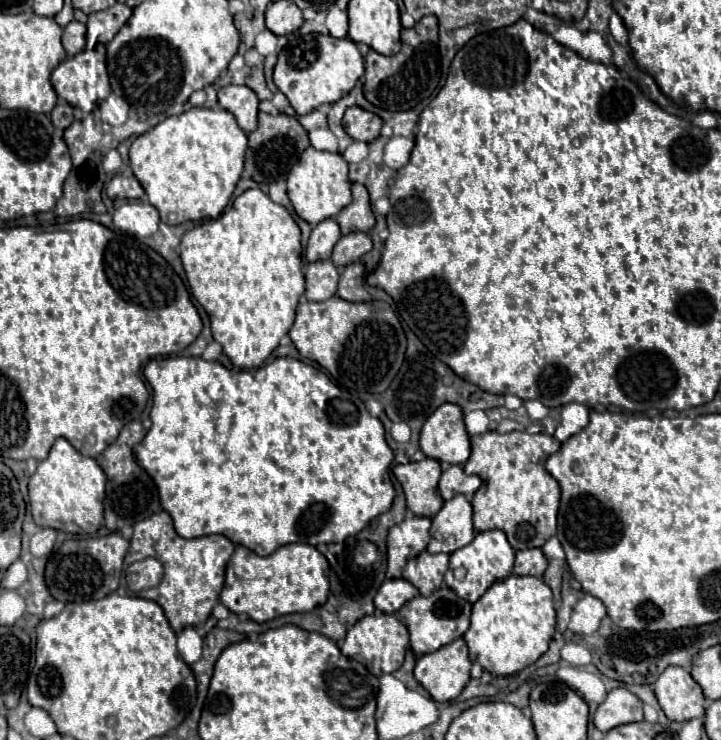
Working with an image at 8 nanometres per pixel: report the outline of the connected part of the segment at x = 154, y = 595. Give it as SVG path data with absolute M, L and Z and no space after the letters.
M159 511L135 523L133 531L135 533L131 539L131 547L125 557L127 565L133 561L143 561L147 557L153 557L165 569L165 577L155 589L145 589L139 591L137 595L161 605L167 621L175 631L181 631L183 627L189 625L203 623L209 617L213 605L219 601L219 593L225 581L225 565L235 545L229 543L229 539L223 535L207 535L197 539L179 537L167 511Z

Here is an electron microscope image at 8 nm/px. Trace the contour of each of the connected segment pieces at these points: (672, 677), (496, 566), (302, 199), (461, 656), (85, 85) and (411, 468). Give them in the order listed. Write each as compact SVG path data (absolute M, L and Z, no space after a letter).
M667 667L653 685L661 709L671 721L705 717L705 695L683 667Z
M501 529L481 531L475 535L475 539L465 545L463 549L457 549L451 553L449 569L445 573L445 583L465 601L475 603L495 581L507 579L513 575L513 561L515 561L515 549L509 545L505 533Z
M307 147L299 161L293 165L287 177L287 193L293 203L295 213L311 225L317 225L323 219L337 215L343 207L351 203L351 181L349 181L349 165L341 153L317 151L315 147Z
M459 637L453 643L419 657L415 665L415 679L427 689L427 693L439 701L453 701L469 683L471 659L467 645Z
M97 44L91 51L81 51L65 59L63 63L59 63L59 67L51 75L51 83L57 95L63 97L69 105L73 105L74 119L83 119L83 111L87 113L93 111L103 99L111 95L111 85L109 85L109 75L107 75L106 46Z
M425 457L417 463L395 465L393 475L405 491L407 507L415 515L433 517L439 513L439 509L443 507L443 497L437 491L437 483L441 477L439 461Z

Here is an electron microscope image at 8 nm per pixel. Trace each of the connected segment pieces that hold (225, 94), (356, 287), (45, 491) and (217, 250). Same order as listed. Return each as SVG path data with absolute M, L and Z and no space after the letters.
M227 85L219 89L219 105L227 111L231 111L239 123L239 127L245 133L251 133L257 129L257 107L259 99L255 91L241 85Z
M361 261L347 265L339 277L337 295L343 297L345 301L371 301L371 295L365 291L363 271L365 271L365 265Z
M59 437L49 457L37 465L37 471L29 479L29 501L35 523L81 537L95 535L103 521L105 481L107 477L95 459L81 455L67 439Z
M247 189L241 193L233 207L221 217L203 221L181 239L181 261L187 273L193 297L203 305L211 319L213 339L223 347L223 353L239 369L255 369L275 351L281 337L289 333L295 321L295 307L305 293L305 277L301 271L301 229L291 213L271 201L261 189Z

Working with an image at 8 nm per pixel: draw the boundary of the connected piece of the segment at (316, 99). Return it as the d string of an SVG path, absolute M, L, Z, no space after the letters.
M309 33L309 35L295 35L287 47L279 53L273 81L279 91L289 99L291 107L297 115L305 115L319 105L335 103L345 97L363 75L365 63L351 39L337 39L333 35Z

